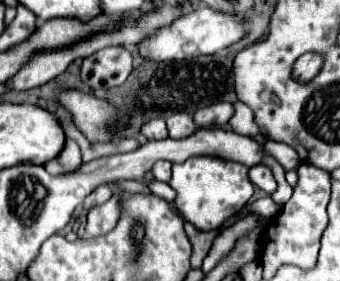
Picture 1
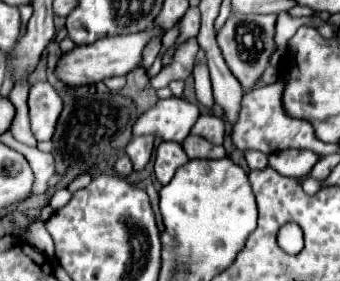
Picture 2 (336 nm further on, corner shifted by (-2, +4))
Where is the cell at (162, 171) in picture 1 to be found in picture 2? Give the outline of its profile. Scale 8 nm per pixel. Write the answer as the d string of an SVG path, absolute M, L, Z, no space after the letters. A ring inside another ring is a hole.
M161 142L155 152L155 178L159 184L167 184L175 170L187 162L187 154L177 142Z

